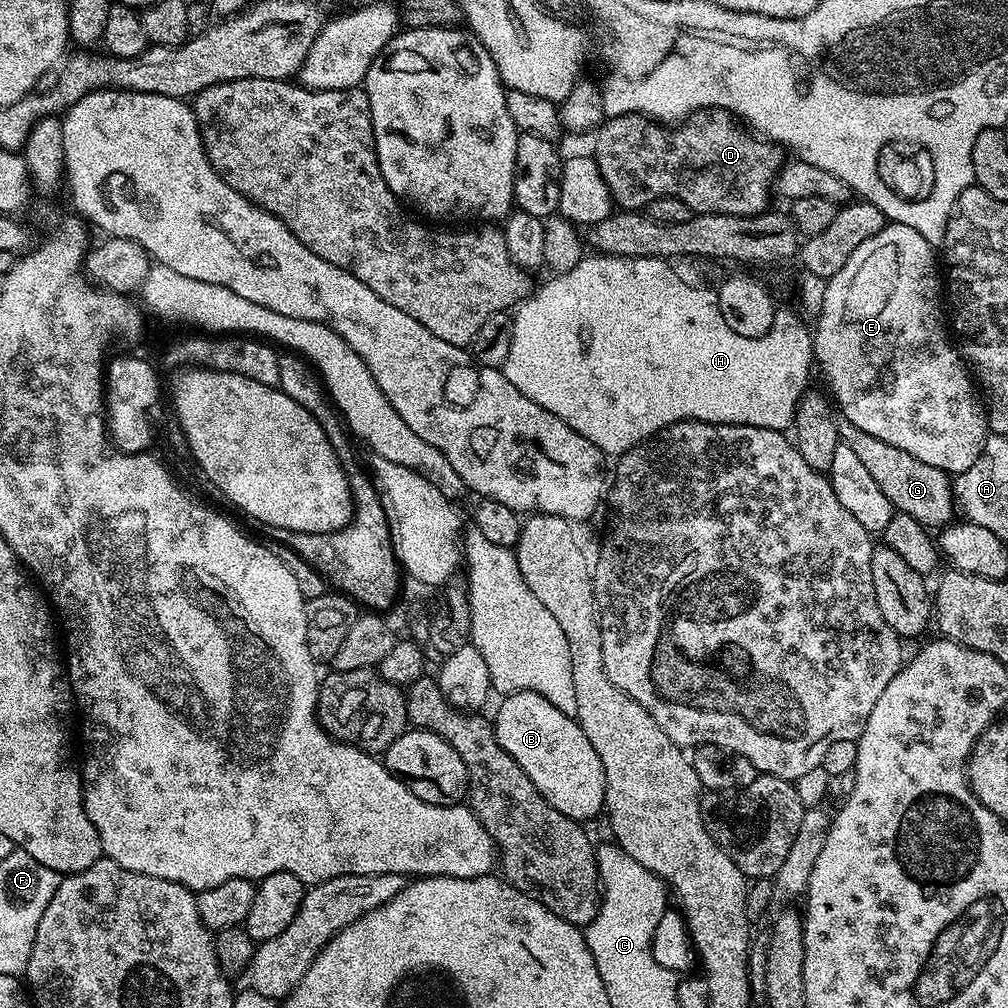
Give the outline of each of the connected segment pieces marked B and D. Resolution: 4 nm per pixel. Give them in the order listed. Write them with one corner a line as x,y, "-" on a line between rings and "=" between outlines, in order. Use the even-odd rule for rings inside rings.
509,692
501,700
504,701
494,715
496,737
502,750
506,750
506,754
526,770
526,778
538,786
538,794
571,820
588,822
591,816
599,812
601,815
606,790
602,758
575,719
537,692
=
701,110
689,116
687,120
677,123
675,126
665,126
655,120
649,120
646,116
608,116
595,129
596,145
590,149
591,155
596,161
598,170
610,190
615,207
620,210
644,210
656,199
666,199
672,197
680,199
693,213
709,216
710,214
726,214
727,216
757,216
760,212
769,211
768,195
771,197
774,192
776,176
780,173
782,165
785,163
786,156
777,145
753,134
747,127
741,126
734,119
731,112
723,110

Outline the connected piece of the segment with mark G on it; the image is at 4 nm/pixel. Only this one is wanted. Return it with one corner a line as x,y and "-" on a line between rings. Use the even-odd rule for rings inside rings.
848,420
839,421
838,434
840,442
850,446
850,450
854,450
854,454
866,465
866,471
874,477
874,482
878,482
882,494
886,494
896,512
910,514
910,518
932,530
939,530
949,523
948,515
954,512
949,473
938,466
918,462
914,454
906,454
906,450
898,450
898,446
890,446
890,442
882,442
882,438
874,438
874,434
858,430
858,426

